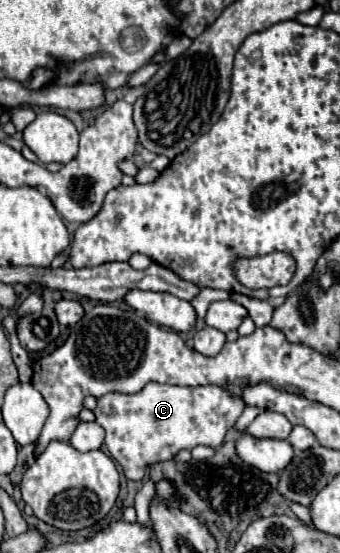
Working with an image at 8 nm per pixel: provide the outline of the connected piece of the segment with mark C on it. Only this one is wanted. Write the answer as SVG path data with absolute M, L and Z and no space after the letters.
M147 383L133 395L107 393L99 397L93 413L95 423L105 431L105 447L109 455L123 467L127 479L139 481L149 465L171 461L181 449L191 451L197 445L213 449L219 447L243 409L243 399L227 387L177 387Z

